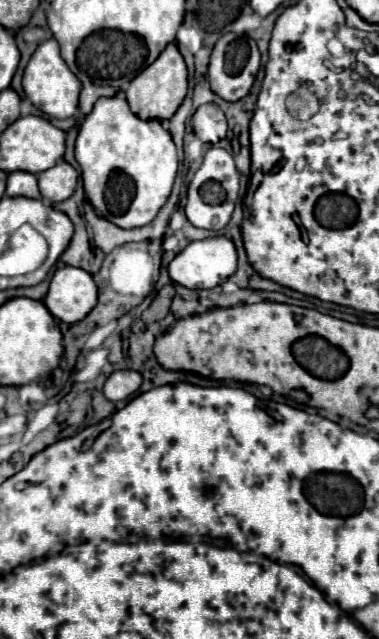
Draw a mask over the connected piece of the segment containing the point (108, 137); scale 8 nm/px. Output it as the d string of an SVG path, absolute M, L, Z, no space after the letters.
M114 95L114 97L100 97L92 109L92 113L86 115L84 123L80 125L78 139L76 139L76 161L80 163L82 169L82 183L88 201L96 209L96 213L114 225L122 229L132 229L132 227L142 227L148 225L160 207L166 203L176 171L178 171L178 157L176 157L176 145L170 137L170 133L162 127L158 119L144 121L136 117L124 95Z

